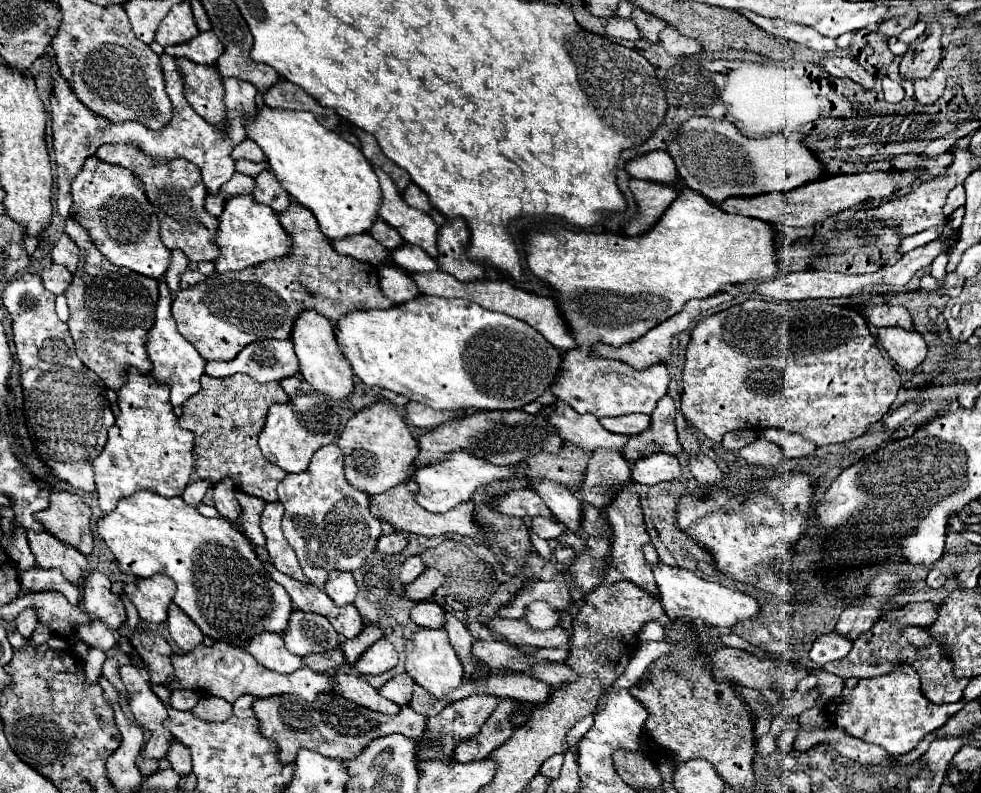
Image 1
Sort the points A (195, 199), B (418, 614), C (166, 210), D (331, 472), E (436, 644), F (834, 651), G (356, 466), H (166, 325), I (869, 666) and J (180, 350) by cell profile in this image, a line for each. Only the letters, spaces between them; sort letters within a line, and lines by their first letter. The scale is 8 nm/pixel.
A C
B
D
E
F
G
H J
I

